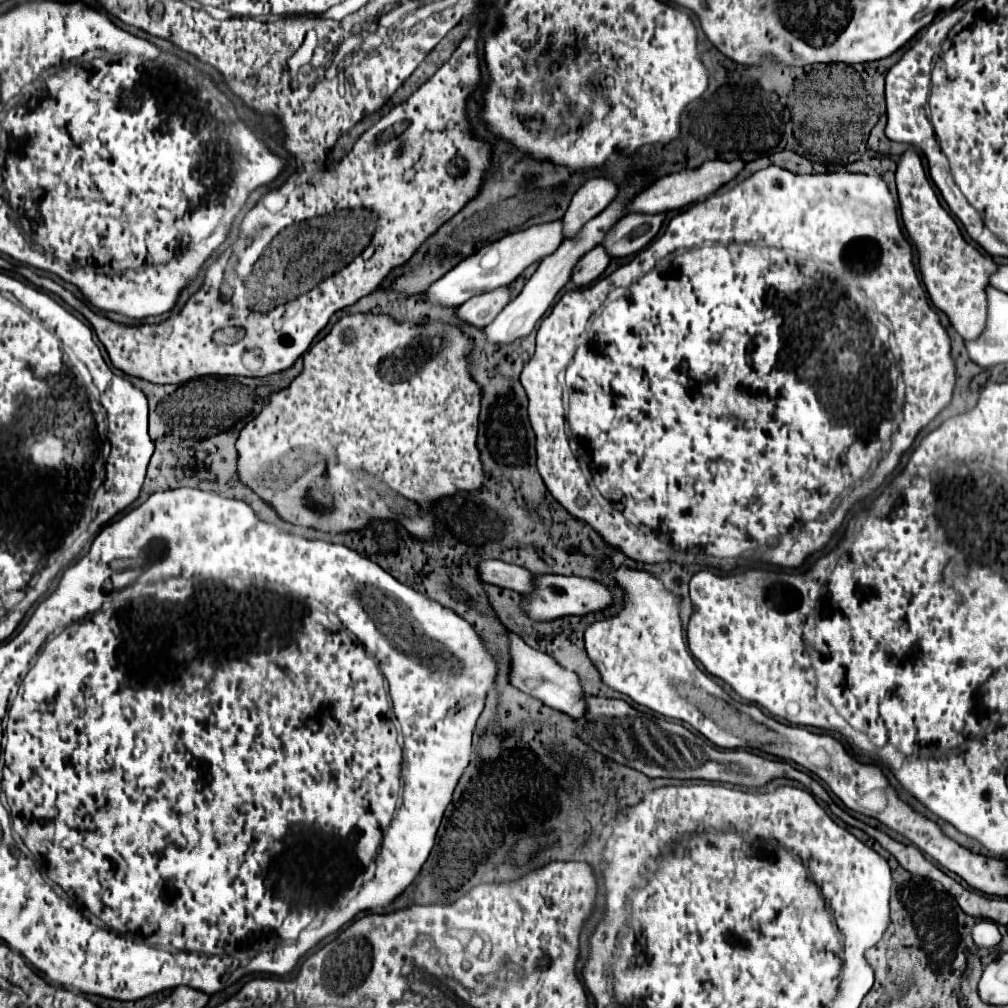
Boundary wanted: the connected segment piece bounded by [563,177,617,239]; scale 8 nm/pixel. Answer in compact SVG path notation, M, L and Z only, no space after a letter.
M597 177L583 183L575 191L563 217L563 239L573 239L589 219L597 217L613 201L613 197L617 197L617 187L609 179Z

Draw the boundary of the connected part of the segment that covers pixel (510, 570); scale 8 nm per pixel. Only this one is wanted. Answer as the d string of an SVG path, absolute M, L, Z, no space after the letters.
M497 559L481 561L477 567L477 573L479 573L479 579L483 579L483 583L513 589L517 593L529 591L533 587L533 579L535 579L535 575L531 571L527 571L519 565L497 561Z

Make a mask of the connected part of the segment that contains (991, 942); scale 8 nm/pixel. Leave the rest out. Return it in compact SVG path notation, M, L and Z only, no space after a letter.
M981 919L973 925L973 941L977 947L985 947L985 949L991 949L995 947L999 941L1001 941L1001 933L997 929L997 925L993 921L987 921L987 919Z

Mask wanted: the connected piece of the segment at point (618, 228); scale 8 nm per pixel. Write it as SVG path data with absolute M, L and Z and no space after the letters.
M627 215L619 219L619 223L609 229L609 233L601 239L601 247L605 247L609 257L627 257L633 253L639 253L645 245L651 243L651 239L661 229L665 215Z

